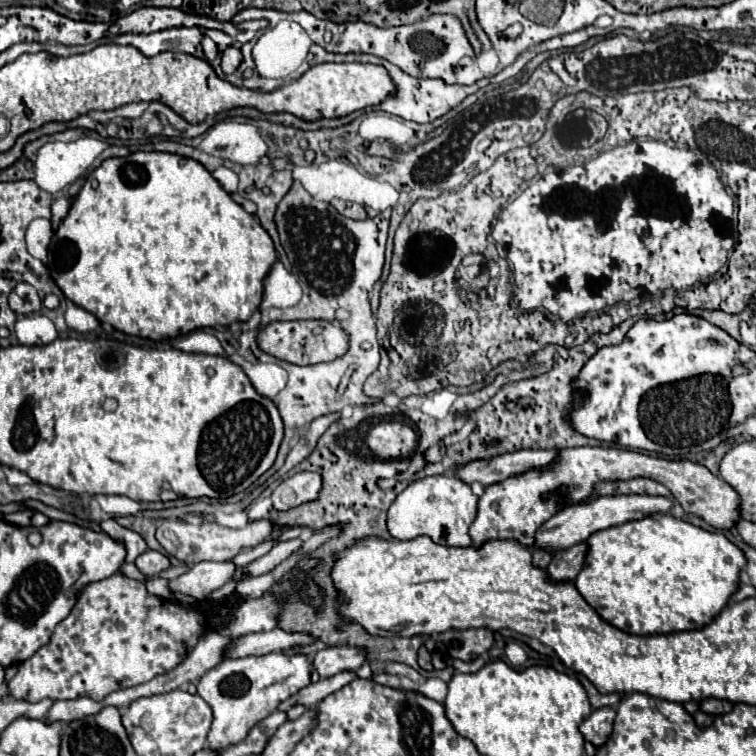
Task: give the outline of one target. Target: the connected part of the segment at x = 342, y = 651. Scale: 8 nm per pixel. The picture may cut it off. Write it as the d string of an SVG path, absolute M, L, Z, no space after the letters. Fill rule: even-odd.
M332 646L314 656L314 668L320 678L328 678L344 670L358 670L364 662L366 654L354 646Z

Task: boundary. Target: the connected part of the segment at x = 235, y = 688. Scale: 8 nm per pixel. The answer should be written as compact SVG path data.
M272 652L264 656L224 660L220 666L206 672L198 682L198 694L208 702L214 712L214 722L208 734L208 748L220 754L226 748L242 742L254 724L270 716L282 700L290 698L308 684L310 662L302 654L288 656L284 652Z

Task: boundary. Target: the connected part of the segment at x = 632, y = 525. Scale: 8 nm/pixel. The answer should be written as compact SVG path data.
M668 514L644 516L626 524L596 532L588 540L584 568L576 578L578 592L612 626L630 634L670 634L698 630L710 624L740 586L740 570L746 566L744 552L720 532L708 532Z

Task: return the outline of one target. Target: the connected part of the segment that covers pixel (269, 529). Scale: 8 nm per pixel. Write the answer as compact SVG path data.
M162 520L158 530L156 530L156 540L164 546L164 550L170 556L174 556L174 558L178 558L180 562L186 562L186 564L196 564L196 562L202 562L202 560L224 562L224 560L232 560L242 550L254 548L260 542L268 540L274 530L278 530L278 526L272 524L270 520L248 522L244 528L226 528L218 522L190 524L190 522L182 522L182 520Z

